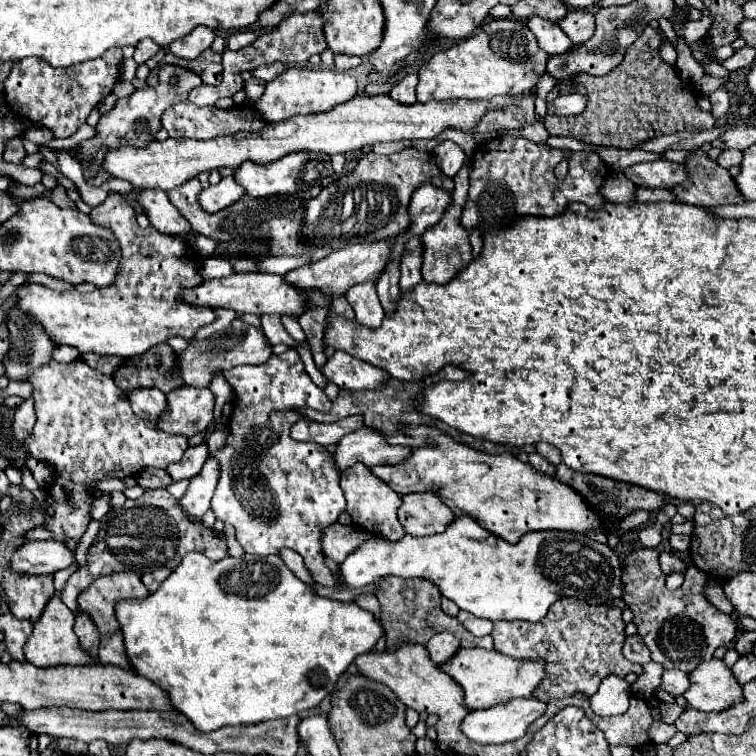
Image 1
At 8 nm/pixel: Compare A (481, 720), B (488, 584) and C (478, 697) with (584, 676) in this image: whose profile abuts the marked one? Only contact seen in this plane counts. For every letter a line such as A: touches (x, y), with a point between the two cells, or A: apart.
A: touches (539, 699)
B: touches (549, 609)
C: touches (527, 659)

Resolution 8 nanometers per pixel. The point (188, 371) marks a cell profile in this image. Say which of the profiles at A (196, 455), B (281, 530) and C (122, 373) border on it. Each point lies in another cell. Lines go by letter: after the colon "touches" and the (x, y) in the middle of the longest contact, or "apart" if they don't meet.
A: apart
B: touches (249, 364)
C: touches (180, 368)

